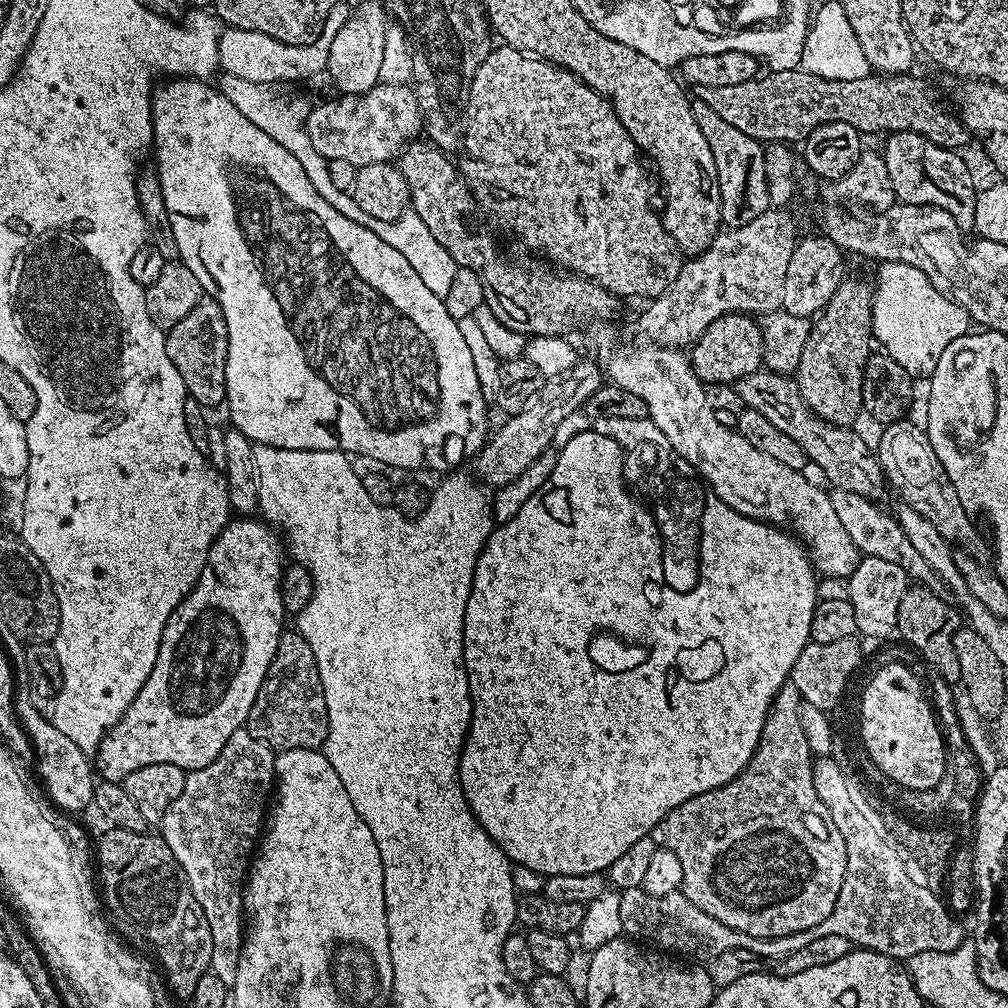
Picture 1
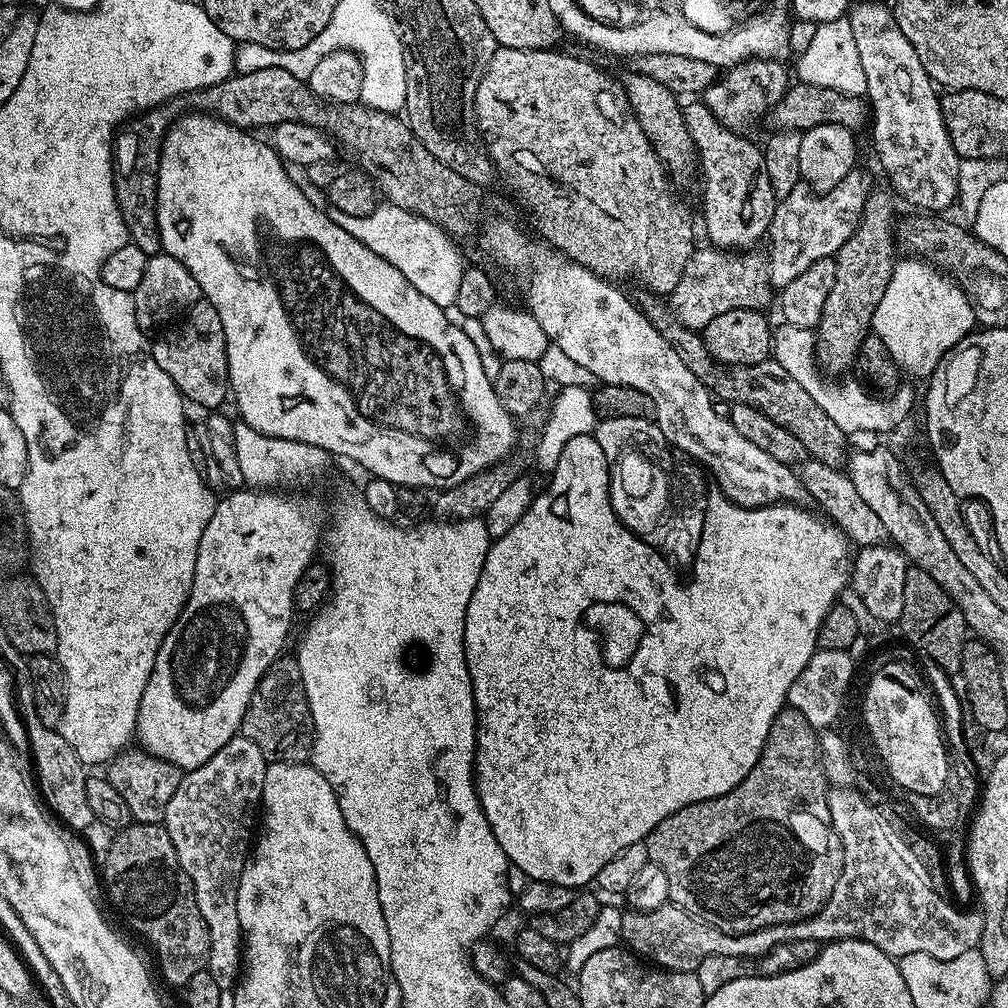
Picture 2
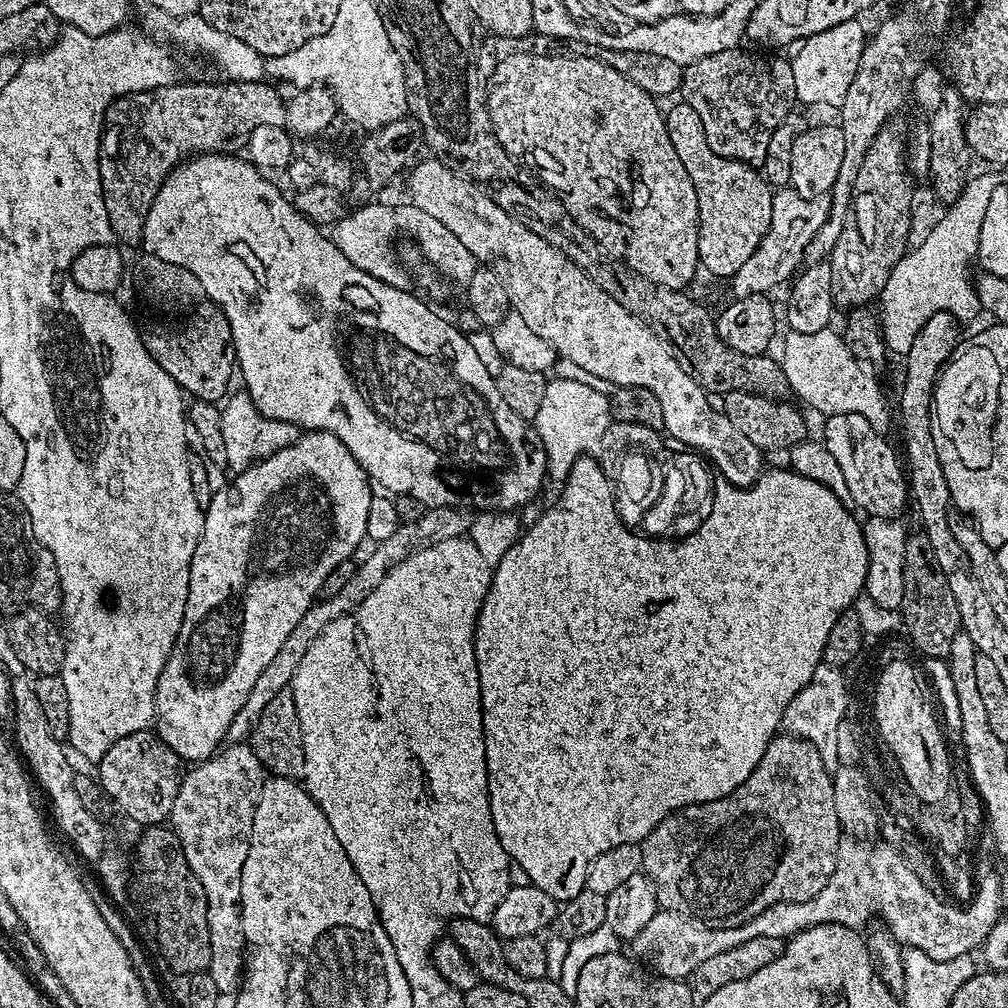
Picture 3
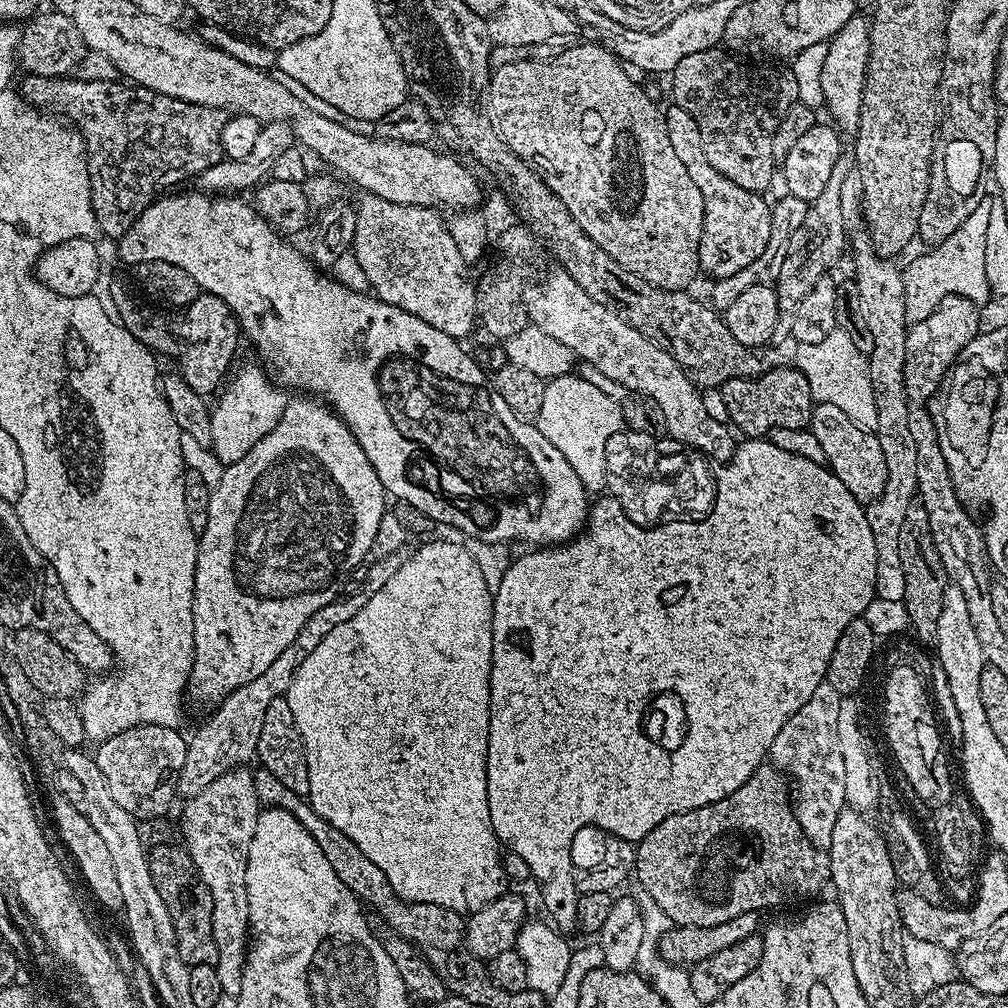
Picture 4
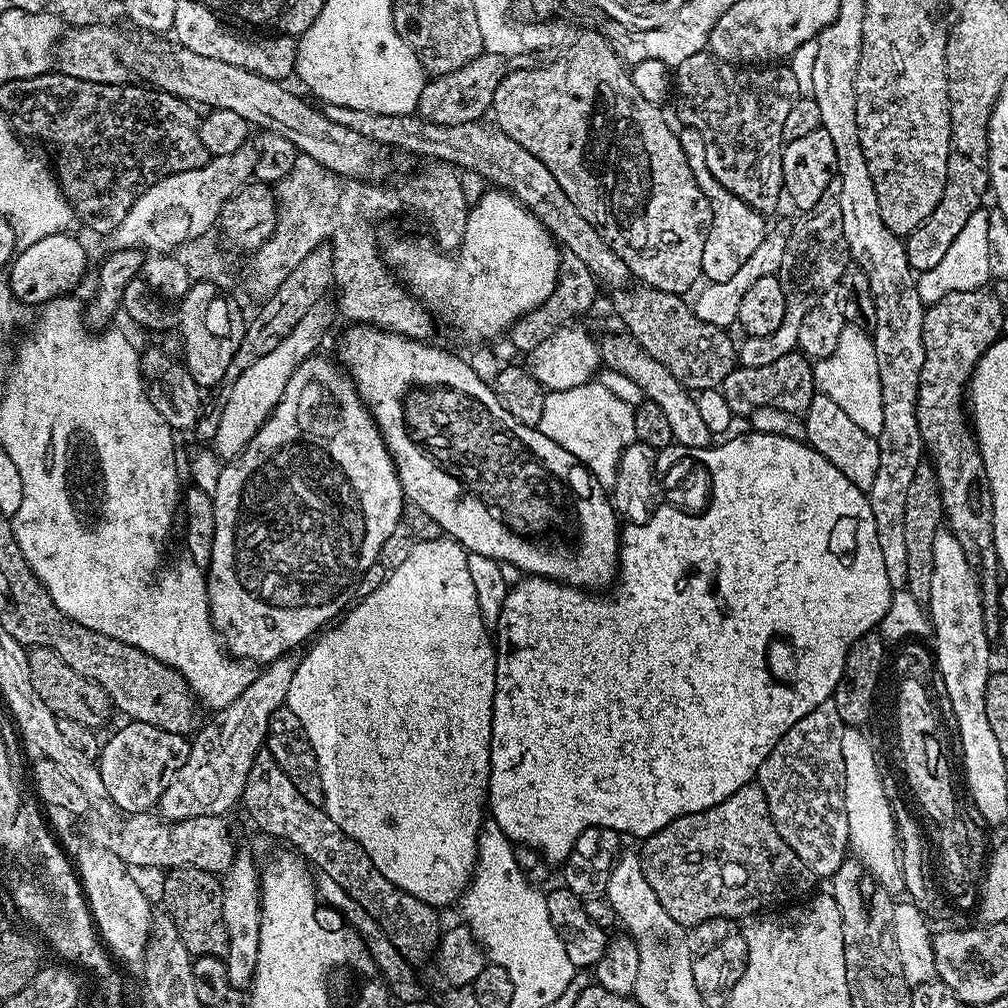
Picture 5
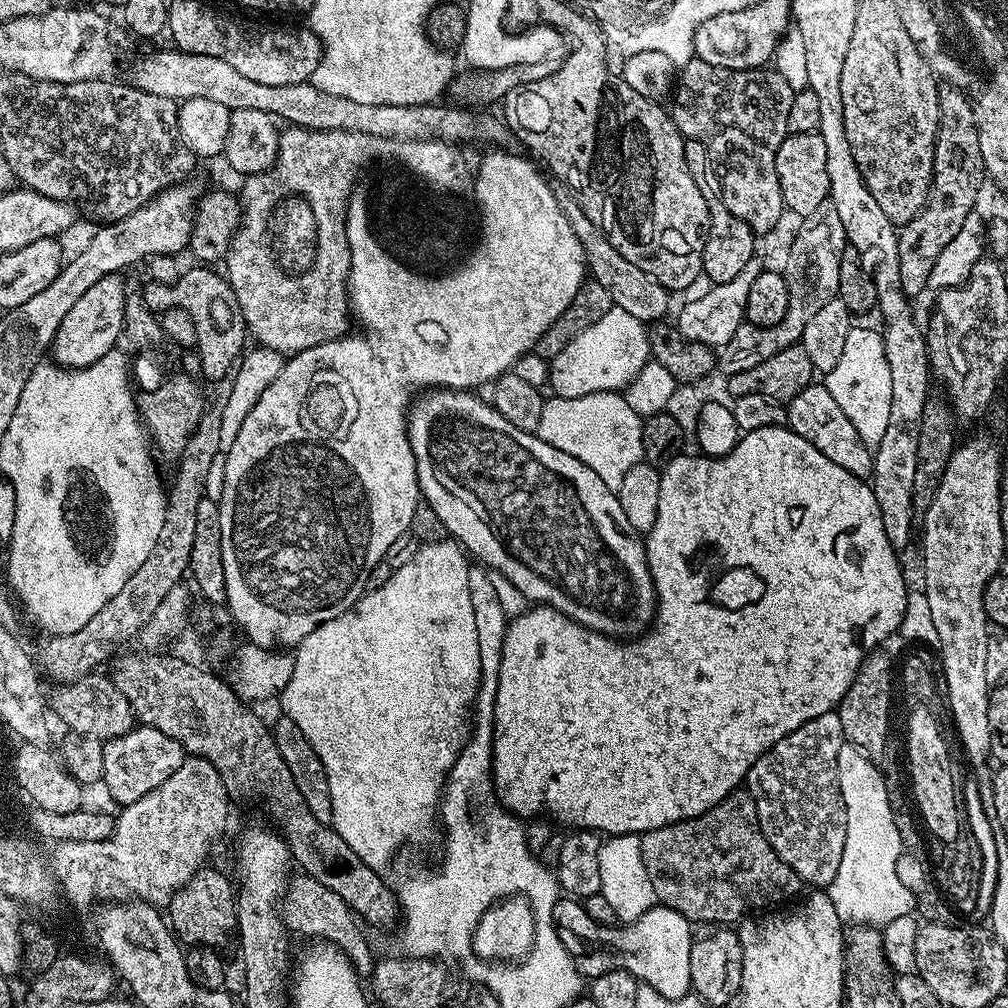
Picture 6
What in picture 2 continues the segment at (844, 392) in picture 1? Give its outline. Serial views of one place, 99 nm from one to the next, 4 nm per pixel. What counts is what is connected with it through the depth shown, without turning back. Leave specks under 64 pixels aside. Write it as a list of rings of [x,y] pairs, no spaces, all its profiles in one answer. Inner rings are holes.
[[[873,203],[864,212],[853,235],[834,256],[834,287],[826,298],[826,306],[822,306],[816,337],[816,363],[825,373],[844,372],[857,363],[864,340],[872,332],[874,310],[878,310],[878,302],[882,302],[882,294],[886,294],[886,282],[890,282],[897,255],[895,247],[892,208],[888,204]]]

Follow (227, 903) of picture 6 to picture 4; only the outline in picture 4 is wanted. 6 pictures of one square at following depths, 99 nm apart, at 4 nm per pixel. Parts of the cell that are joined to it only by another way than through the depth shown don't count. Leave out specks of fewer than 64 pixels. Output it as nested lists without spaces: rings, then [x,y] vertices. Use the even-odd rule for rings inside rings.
[[[160,844],[148,852],[150,874],[154,878],[154,886],[158,886],[158,894],[162,894],[162,902],[170,910],[170,918],[174,922],[174,934],[178,938],[178,954],[189,966],[193,964],[215,964],[218,958],[218,946],[214,946],[214,902],[210,898],[210,890],[206,882],[200,880],[188,849],[176,844]]]

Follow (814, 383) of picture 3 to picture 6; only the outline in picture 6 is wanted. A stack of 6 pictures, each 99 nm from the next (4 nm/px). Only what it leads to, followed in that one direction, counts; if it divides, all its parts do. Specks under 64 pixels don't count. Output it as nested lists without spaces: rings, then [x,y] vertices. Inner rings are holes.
[[[853,326],[850,334],[846,334],[846,342],[842,349],[842,355],[838,358],[838,363],[834,370],[830,370],[822,380],[824,387],[830,390],[830,395],[838,406],[842,406],[842,414],[850,418],[854,425],[854,430],[858,430],[858,438],[866,442],[866,446],[875,450],[882,442],[882,434],[886,434],[886,426],[890,423],[890,406],[892,405],[892,395],[890,394],[890,362],[886,360],[886,346],[883,335],[872,328],[860,328]]]

